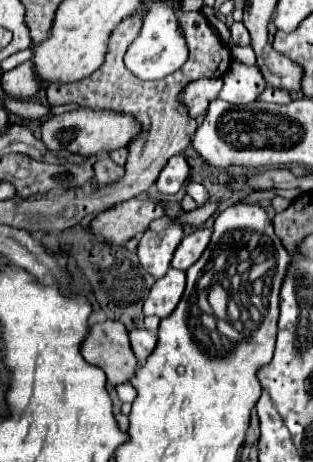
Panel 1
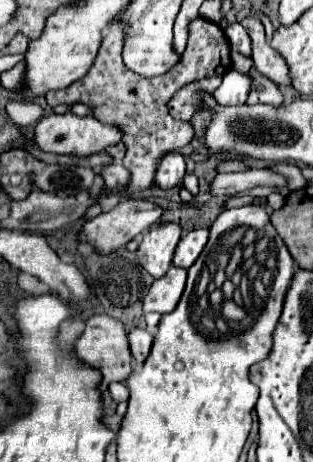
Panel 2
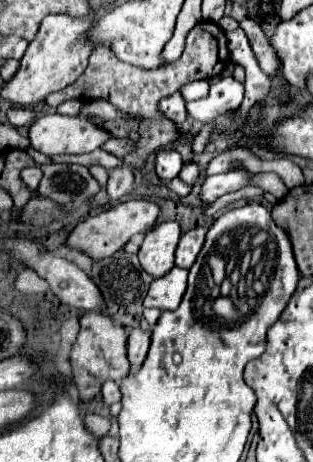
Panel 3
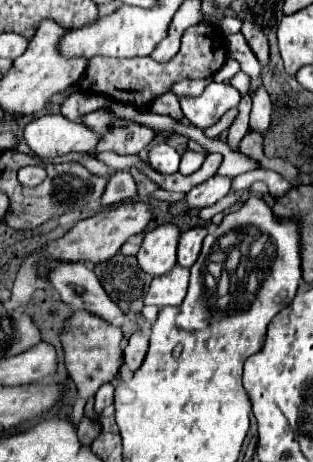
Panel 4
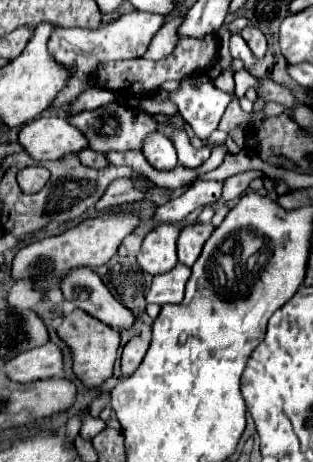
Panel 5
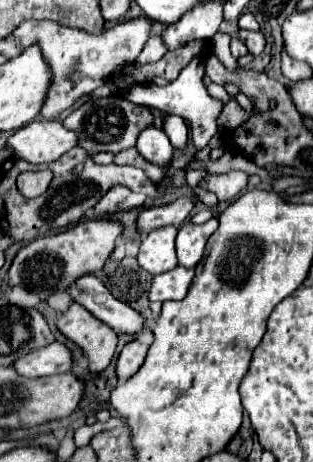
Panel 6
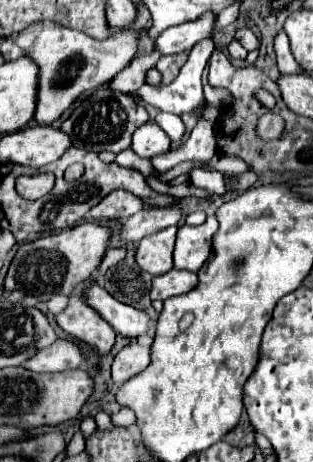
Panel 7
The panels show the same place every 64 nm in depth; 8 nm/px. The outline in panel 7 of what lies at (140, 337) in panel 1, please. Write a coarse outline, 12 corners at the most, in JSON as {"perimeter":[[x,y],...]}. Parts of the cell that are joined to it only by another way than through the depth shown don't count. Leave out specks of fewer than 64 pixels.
{"perimeter":[[124,346],[112,364],[114,384],[122,384],[150,364],[150,348]]}

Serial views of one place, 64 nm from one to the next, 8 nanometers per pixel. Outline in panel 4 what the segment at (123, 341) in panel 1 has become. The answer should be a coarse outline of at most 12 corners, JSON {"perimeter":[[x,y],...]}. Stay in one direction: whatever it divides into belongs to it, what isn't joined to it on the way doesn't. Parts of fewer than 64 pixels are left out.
{"perimeter":[[90,312],[62,334],[72,422],[124,364],[120,328]]}

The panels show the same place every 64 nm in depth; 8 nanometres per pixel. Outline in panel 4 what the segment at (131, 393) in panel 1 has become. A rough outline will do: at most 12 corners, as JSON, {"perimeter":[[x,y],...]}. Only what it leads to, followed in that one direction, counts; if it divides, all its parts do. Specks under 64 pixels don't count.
{"perimeter":[[104,384],[96,392],[94,410],[102,408],[114,402],[114,384]]}

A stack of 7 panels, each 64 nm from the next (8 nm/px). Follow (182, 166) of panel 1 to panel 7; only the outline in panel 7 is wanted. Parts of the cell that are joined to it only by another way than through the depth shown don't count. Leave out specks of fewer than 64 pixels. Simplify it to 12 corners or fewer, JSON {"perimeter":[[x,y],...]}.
{"perimeter":[[154,122],[140,126],[132,150],[142,158],[168,152],[168,134]]}

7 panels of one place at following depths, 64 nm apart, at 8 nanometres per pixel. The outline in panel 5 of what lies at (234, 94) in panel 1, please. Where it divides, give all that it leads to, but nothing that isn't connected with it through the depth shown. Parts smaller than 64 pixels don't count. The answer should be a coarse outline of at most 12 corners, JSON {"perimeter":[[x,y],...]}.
{"perimeter":[[184,78],[178,92],[160,90],[172,100],[196,136],[216,130],[236,96],[206,82],[196,88]]}

